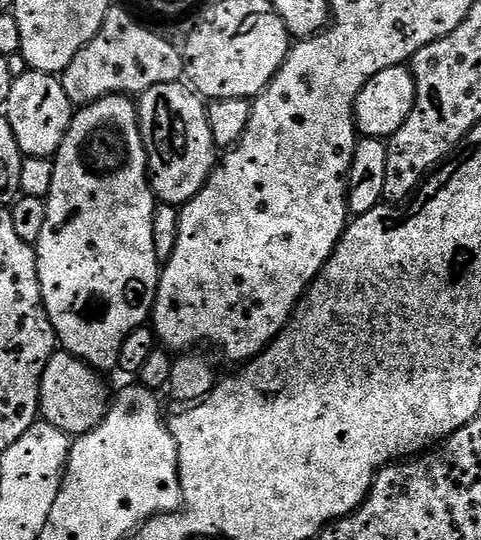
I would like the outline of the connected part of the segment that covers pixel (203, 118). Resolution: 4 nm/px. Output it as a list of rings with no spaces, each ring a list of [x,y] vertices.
[[[187,83],[159,84],[139,97],[138,111],[157,201],[182,206],[202,190],[218,163],[218,149],[210,134],[205,101]]]

